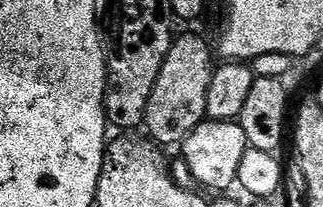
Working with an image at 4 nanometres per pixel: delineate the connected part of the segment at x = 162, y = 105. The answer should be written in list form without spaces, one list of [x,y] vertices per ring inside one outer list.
[[[184,33],[173,40],[170,51],[166,55],[166,63],[162,63],[162,71],[158,71],[158,83],[154,83],[154,91],[150,91],[150,103],[146,103],[146,119],[143,128],[147,136],[161,147],[179,146],[207,118],[207,92],[214,70],[212,63],[214,49],[207,45],[196,33]]]

